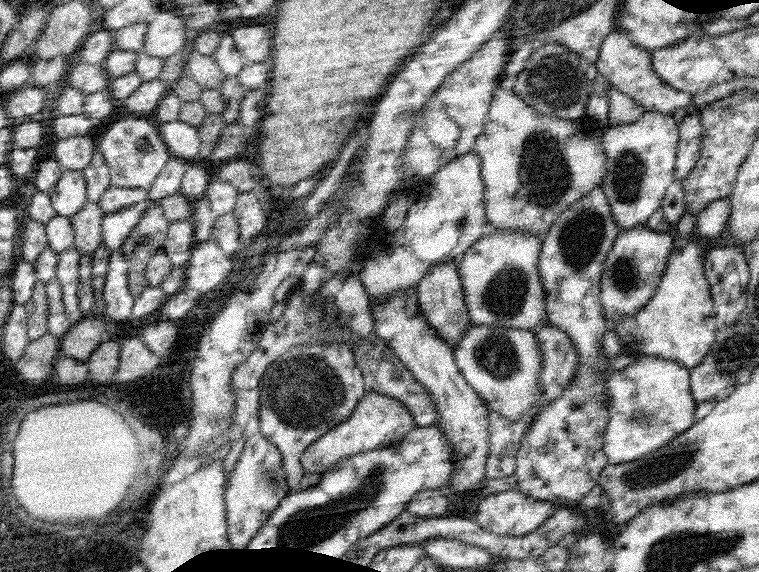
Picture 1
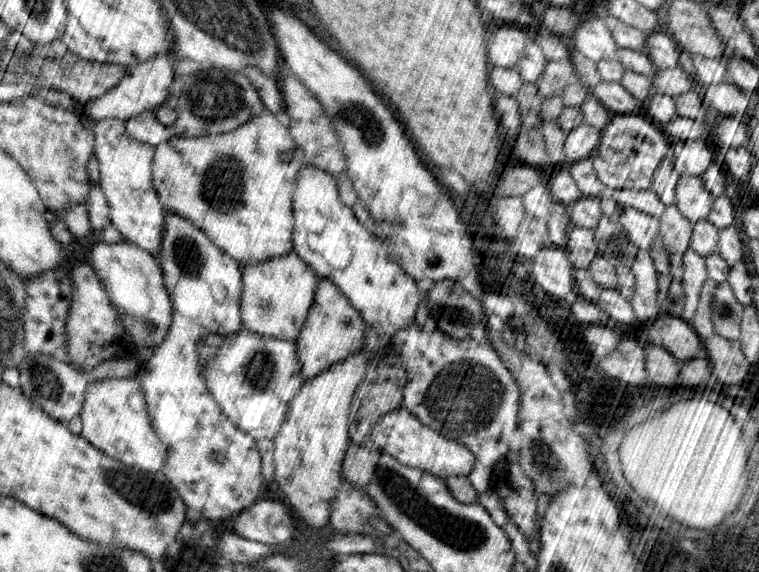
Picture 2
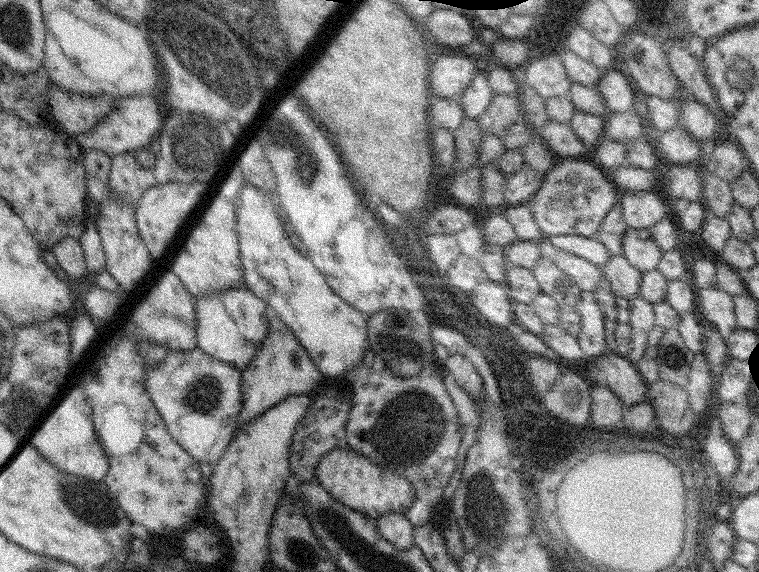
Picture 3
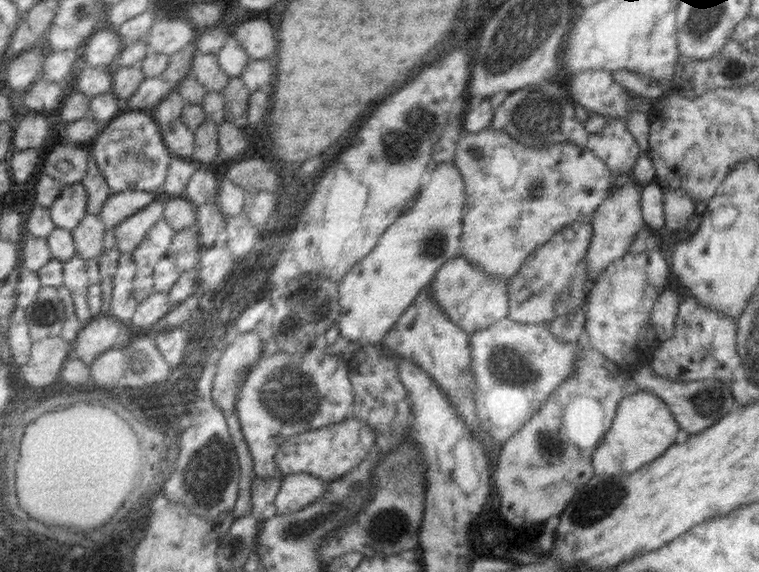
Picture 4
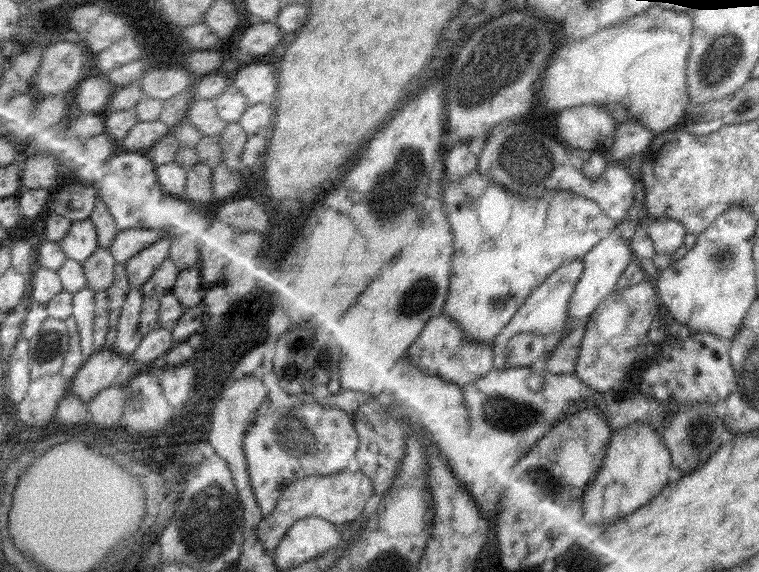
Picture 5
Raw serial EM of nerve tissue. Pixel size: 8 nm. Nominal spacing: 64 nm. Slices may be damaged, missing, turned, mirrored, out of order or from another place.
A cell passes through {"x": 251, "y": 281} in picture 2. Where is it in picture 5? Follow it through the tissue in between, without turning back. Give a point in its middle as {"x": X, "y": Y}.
{"x": 441, "y": 349}

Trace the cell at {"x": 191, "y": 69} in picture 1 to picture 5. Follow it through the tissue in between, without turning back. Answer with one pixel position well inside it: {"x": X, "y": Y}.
{"x": 202, "y": 116}

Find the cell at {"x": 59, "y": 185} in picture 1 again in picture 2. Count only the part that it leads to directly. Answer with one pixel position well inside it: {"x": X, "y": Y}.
{"x": 692, "y": 198}

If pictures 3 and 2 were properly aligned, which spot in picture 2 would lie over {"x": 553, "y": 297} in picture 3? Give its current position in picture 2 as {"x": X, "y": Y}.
{"x": 608, "y": 258}

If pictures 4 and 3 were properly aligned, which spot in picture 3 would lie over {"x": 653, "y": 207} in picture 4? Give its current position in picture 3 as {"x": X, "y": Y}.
{"x": 95, "y": 250}

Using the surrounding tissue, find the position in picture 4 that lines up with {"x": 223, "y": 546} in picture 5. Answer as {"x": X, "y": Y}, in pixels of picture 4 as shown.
{"x": 218, "y": 501}

